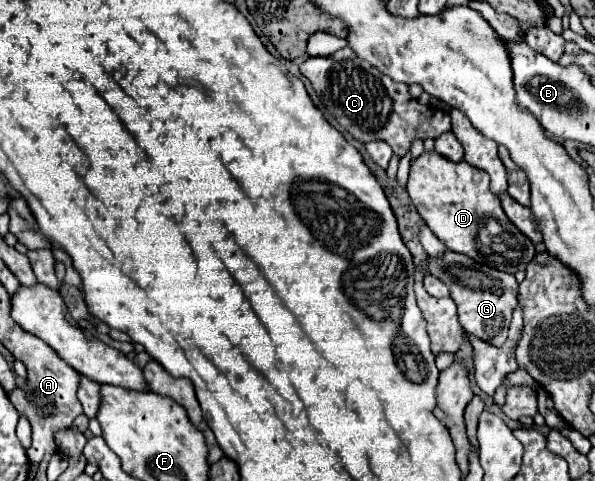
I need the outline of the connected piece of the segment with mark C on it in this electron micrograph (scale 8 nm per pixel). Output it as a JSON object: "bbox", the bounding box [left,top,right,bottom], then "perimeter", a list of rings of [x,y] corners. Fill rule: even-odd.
{"bbox":[300,48,450,156],"perimeter":[[[342,48],[330,56],[310,56],[300,64],[300,72],[312,82],[330,114],[360,142],[384,140],[392,146],[394,154],[404,156],[410,150],[414,138],[436,138],[450,130],[450,118],[442,110],[416,108],[408,100],[414,100],[406,84],[398,84],[368,62],[360,60],[352,48]]]}

